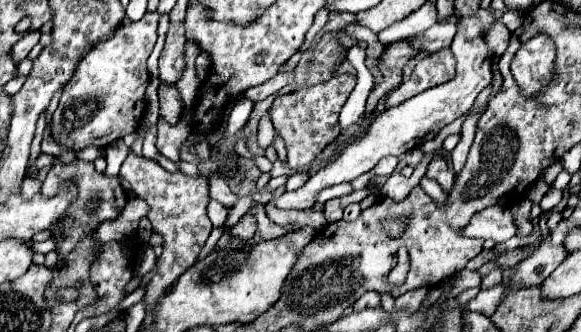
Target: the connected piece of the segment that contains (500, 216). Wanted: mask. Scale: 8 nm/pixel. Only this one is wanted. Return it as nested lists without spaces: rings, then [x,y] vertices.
[[[490,206],[472,216],[466,228],[460,230],[462,236],[468,238],[480,238],[480,240],[492,240],[492,242],[504,242],[516,234],[516,226],[512,220],[512,214],[504,206]]]

